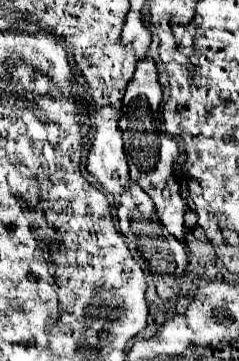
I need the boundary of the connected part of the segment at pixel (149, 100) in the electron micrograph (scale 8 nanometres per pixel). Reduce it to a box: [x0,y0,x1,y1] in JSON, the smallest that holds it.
[119,57,187,243]

